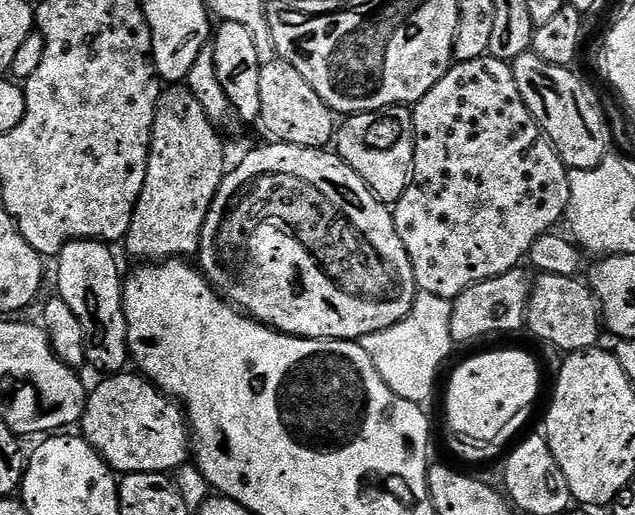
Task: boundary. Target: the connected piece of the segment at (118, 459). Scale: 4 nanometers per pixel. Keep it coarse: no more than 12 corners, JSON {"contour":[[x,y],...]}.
{"contour":[[135,371],[87,394],[81,436],[116,474],[188,464],[180,402]]}

